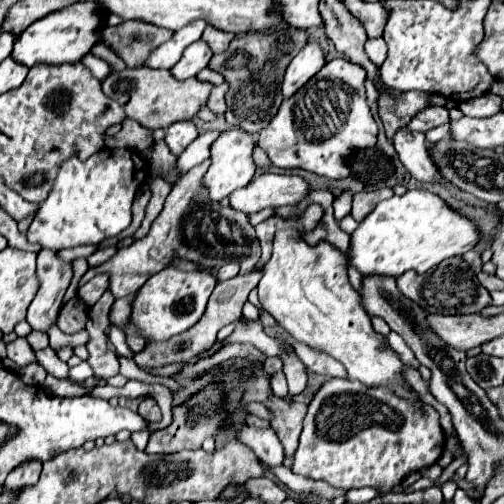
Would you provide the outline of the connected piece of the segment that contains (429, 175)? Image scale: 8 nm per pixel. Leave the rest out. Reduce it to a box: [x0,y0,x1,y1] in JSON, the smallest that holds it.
[394,128,440,184]

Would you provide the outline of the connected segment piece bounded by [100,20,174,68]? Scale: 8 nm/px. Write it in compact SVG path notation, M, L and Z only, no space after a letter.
M124 20L118 26L106 26L100 34L100 42L114 50L128 68L136 68L148 60L154 48L170 40L172 34L172 30L144 20Z

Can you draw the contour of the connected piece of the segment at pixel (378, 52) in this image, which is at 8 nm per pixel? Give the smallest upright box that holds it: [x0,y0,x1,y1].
[365,37,387,68]

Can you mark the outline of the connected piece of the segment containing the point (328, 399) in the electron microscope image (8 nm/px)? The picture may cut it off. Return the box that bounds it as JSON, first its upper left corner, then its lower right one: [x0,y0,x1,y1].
[292,378,446,496]

